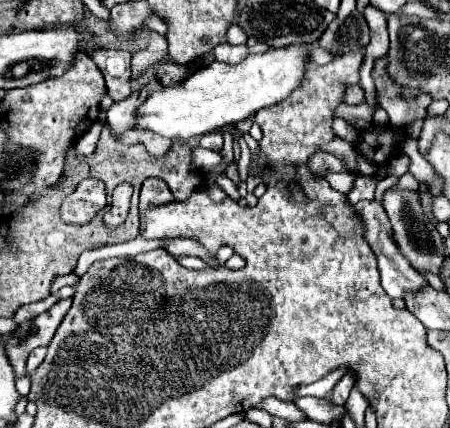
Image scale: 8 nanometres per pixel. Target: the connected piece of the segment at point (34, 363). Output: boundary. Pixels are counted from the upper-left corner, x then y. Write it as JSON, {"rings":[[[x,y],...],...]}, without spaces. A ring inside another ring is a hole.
{"rings":[[[39,347],[39,349],[35,349],[35,351],[31,351],[31,355],[29,355],[29,359],[27,359],[27,373],[33,373],[39,365],[41,365],[41,361],[45,359],[45,347]]]}

